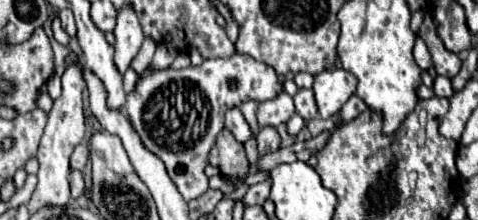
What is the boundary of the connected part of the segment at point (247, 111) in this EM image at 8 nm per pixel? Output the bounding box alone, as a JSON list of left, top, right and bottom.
[241,101,259,135]

